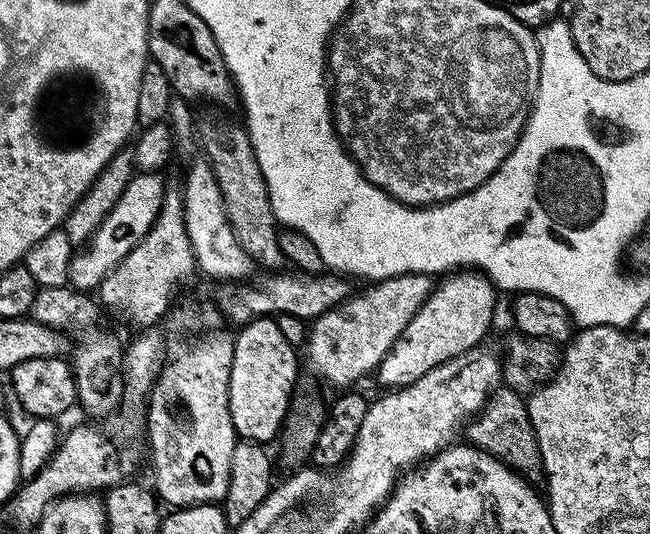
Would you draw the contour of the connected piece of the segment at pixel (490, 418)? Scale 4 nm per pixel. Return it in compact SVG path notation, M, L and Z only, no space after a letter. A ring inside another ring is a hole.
M500 386L489 396L487 403L480 409L478 415L467 425L466 434L472 439L473 449L487 452L497 460L504 461L509 468L520 474L540 472L540 444L536 440L536 429L532 426L529 405L524 404L525 397L512 391L507 386Z

